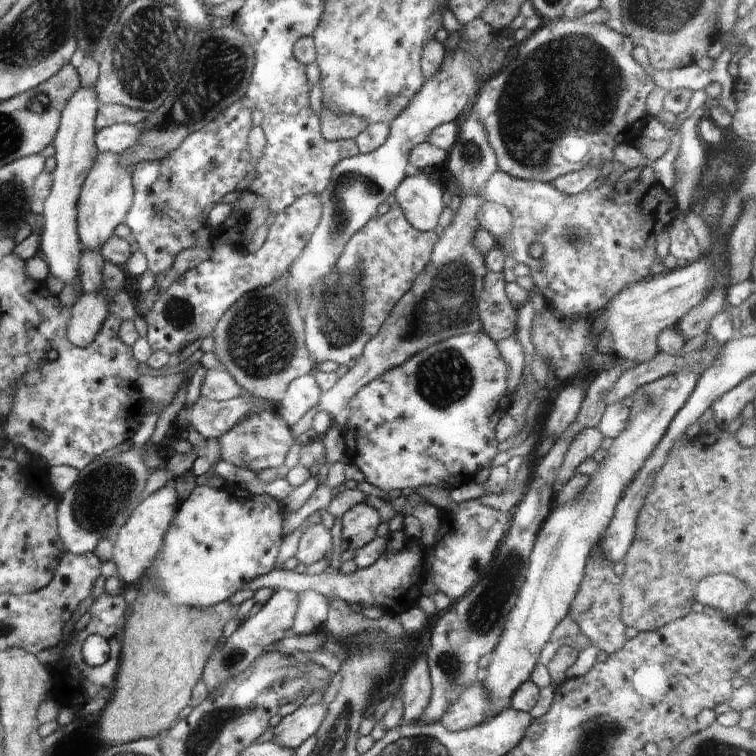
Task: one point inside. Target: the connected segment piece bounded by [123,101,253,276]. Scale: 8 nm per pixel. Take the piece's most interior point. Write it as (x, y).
(169, 194)

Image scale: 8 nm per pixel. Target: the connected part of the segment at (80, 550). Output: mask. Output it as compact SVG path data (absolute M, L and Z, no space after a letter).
M136 447L122 452L120 457L100 456L85 466L71 488L58 497L58 530L67 550L75 555L92 553L100 540L115 540L134 508L146 498L144 490L149 474Z

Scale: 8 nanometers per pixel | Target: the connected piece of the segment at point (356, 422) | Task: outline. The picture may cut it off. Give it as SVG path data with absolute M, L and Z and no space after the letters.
M483 330L451 336L446 340L437 342L434 346L425 348L422 352L409 358L404 364L388 370L380 378L372 380L372 382L369 382L354 394L354 398L350 400L350 418L348 418L346 428L342 431L343 452L346 454L345 461L355 463L360 468L360 472L364 474L366 482L384 490L386 493L396 489L416 489L424 485L429 487L436 486L436 488L441 487L448 492L458 486L462 486L462 484L474 481L476 472L481 468L490 467L494 457L503 448L498 442L498 438L496 438L495 428L502 416L508 414L510 405L514 400L514 392L508 390L508 376L510 376L510 368L508 368L507 360L502 358L497 344Z

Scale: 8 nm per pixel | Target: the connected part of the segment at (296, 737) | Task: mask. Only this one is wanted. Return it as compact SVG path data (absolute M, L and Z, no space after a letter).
M324 702L302 705L295 712L286 715L273 727L272 742L280 744L282 748L296 750L302 742L316 734L320 724L328 714L328 707Z

